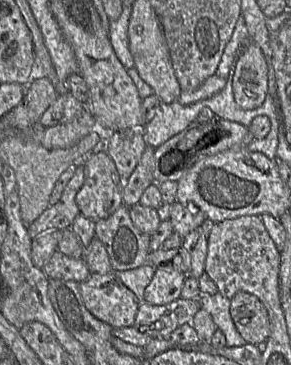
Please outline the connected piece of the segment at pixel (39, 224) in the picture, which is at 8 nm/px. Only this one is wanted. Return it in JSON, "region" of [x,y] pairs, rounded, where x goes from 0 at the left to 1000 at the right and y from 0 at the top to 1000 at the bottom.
{"region":[[[278,444],[261,458],[254,479],[230,501],[199,553],[168,564],[124,603],[93,619],[110,655],[165,633],[244,622],[254,600],[275,586],[258,540],[285,507],[289,485],[289,452]]]}

